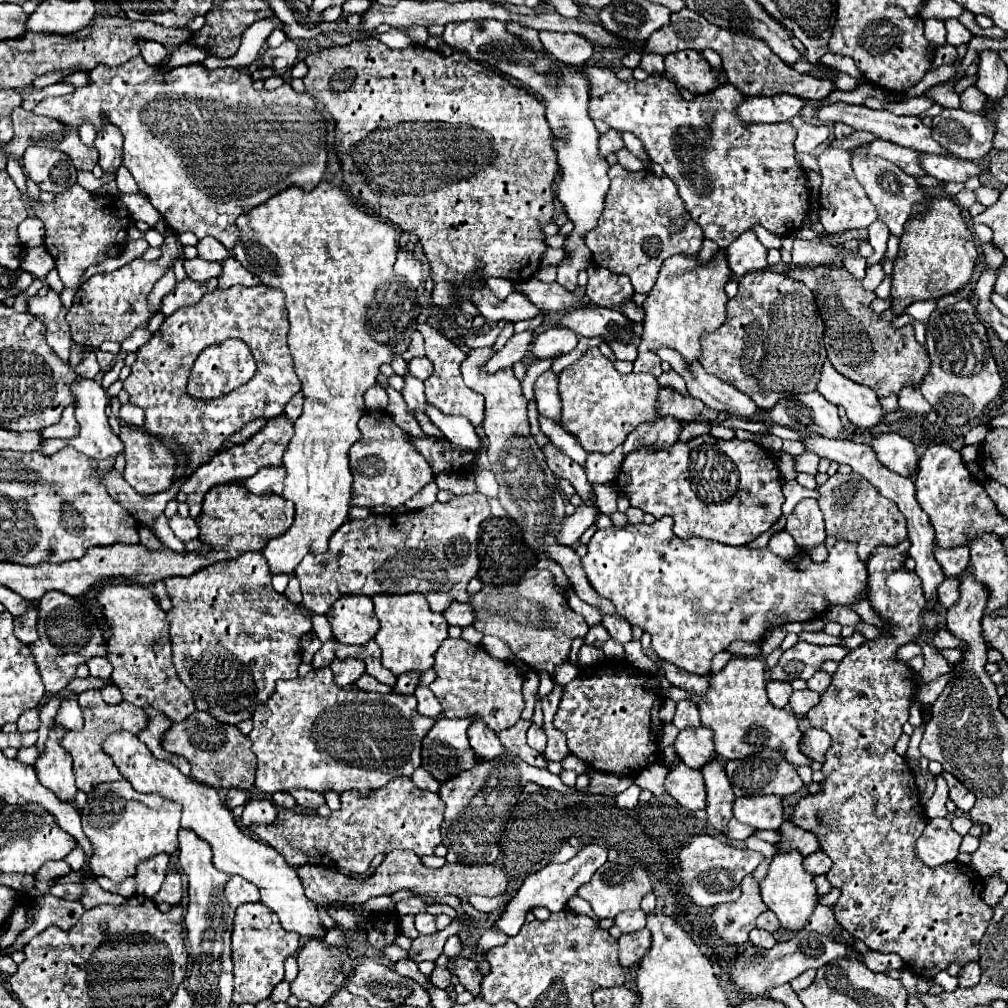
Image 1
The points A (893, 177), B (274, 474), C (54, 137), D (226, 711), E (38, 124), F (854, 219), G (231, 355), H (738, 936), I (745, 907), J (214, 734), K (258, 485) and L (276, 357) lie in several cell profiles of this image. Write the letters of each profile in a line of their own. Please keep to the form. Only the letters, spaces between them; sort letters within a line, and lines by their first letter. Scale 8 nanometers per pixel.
A
B K
C E
D
F
G
H I
J
L

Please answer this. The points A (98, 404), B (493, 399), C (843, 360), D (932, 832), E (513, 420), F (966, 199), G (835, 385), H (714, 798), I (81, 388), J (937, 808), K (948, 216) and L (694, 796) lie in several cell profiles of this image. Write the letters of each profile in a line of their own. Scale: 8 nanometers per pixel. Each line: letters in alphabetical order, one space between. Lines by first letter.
A I
B E
C
D
F
G
H
J
K
L

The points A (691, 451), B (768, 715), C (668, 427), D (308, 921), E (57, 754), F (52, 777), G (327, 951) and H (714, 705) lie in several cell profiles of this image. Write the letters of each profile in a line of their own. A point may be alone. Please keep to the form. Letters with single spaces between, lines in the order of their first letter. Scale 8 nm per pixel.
A
B H
C
D
E F
G

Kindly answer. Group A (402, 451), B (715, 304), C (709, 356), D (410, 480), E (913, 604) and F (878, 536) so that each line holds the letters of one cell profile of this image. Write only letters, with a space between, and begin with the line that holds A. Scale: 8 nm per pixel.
A D
B
C
E
F

